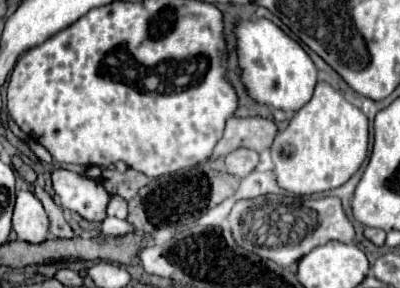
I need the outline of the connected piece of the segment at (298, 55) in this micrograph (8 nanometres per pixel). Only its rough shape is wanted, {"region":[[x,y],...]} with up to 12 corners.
{"region":[[269,19],[235,25],[247,95],[283,111],[313,95],[317,67]]}

